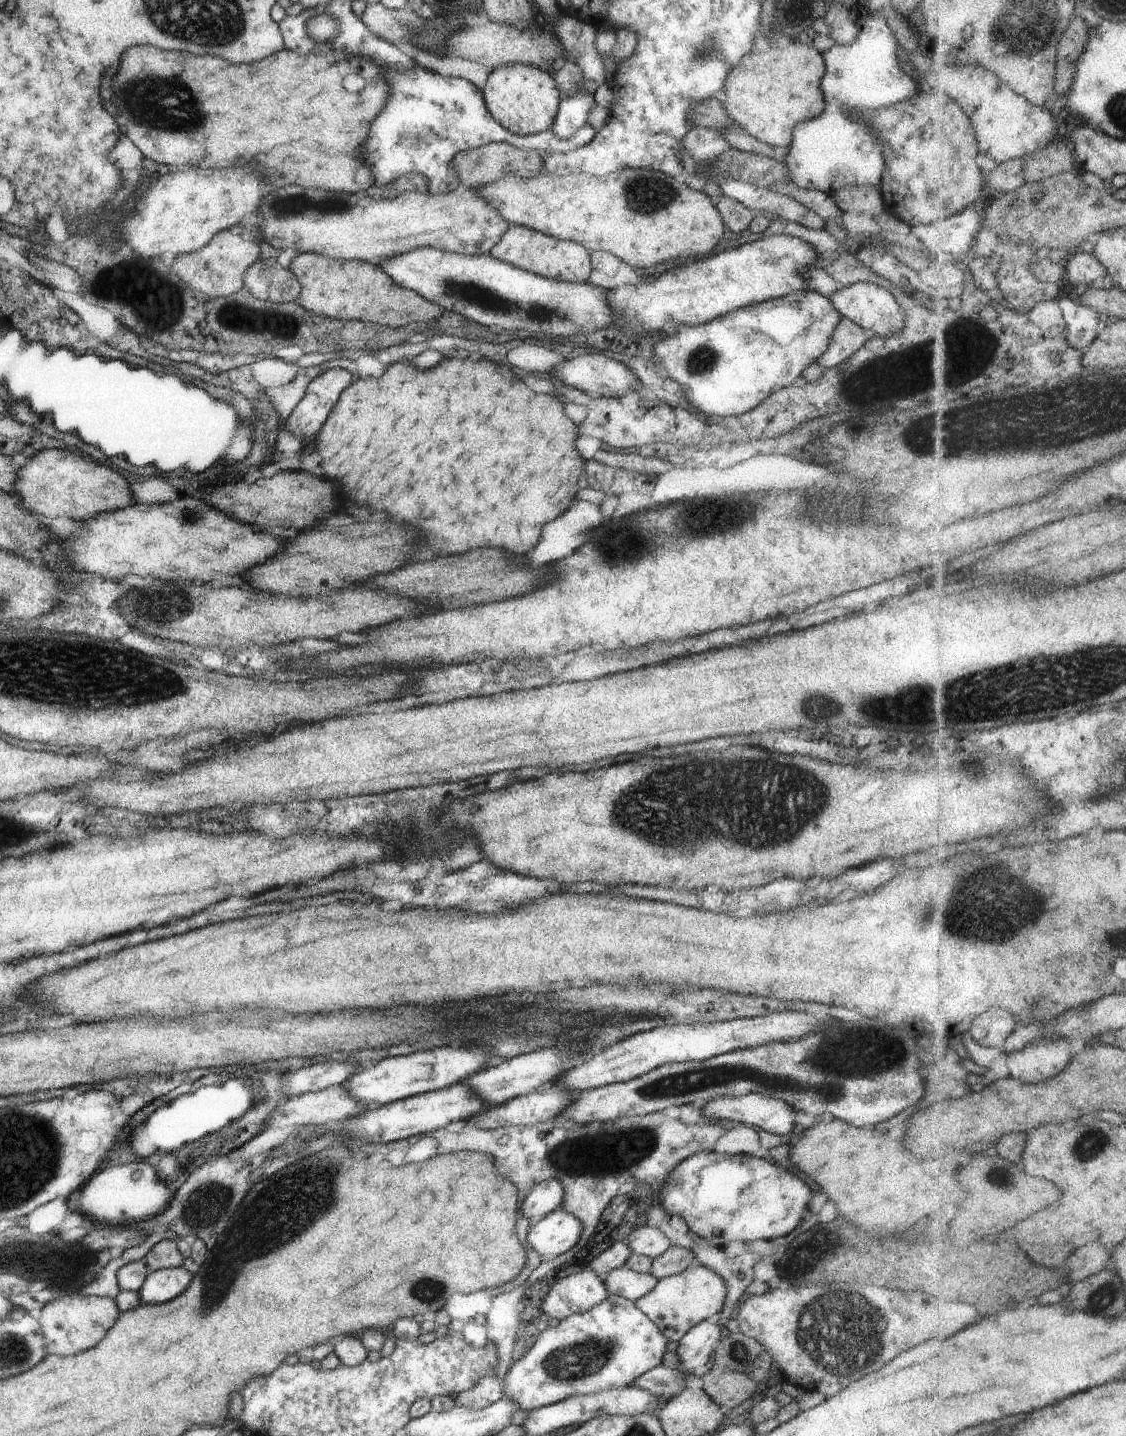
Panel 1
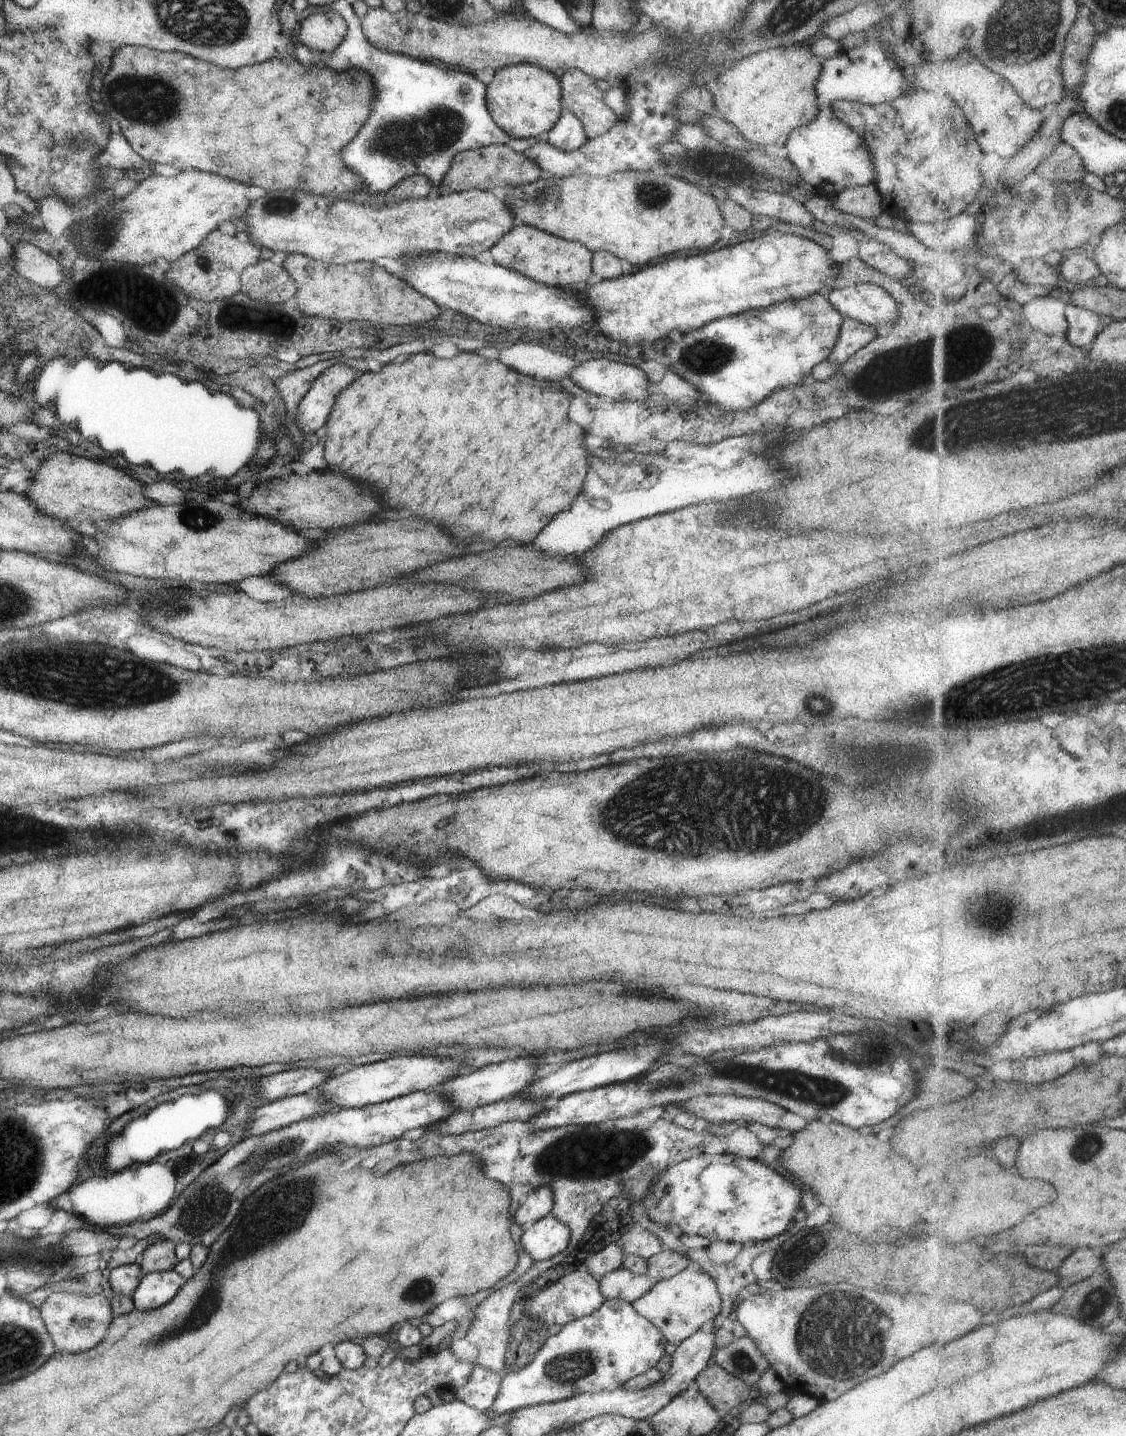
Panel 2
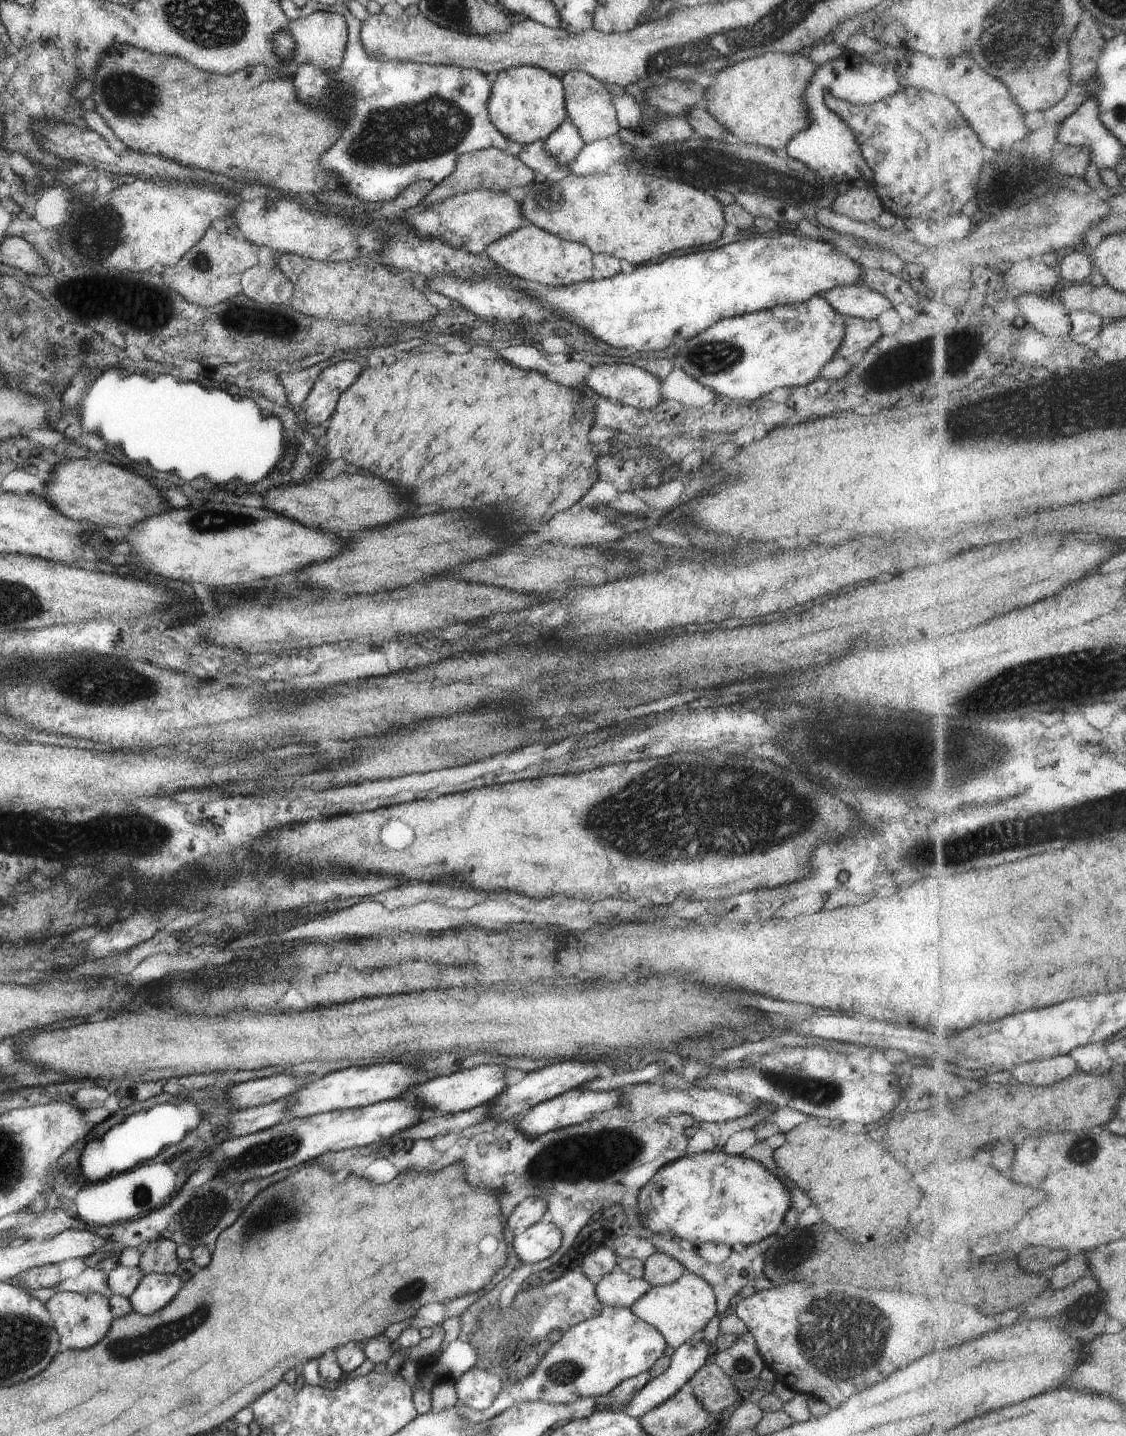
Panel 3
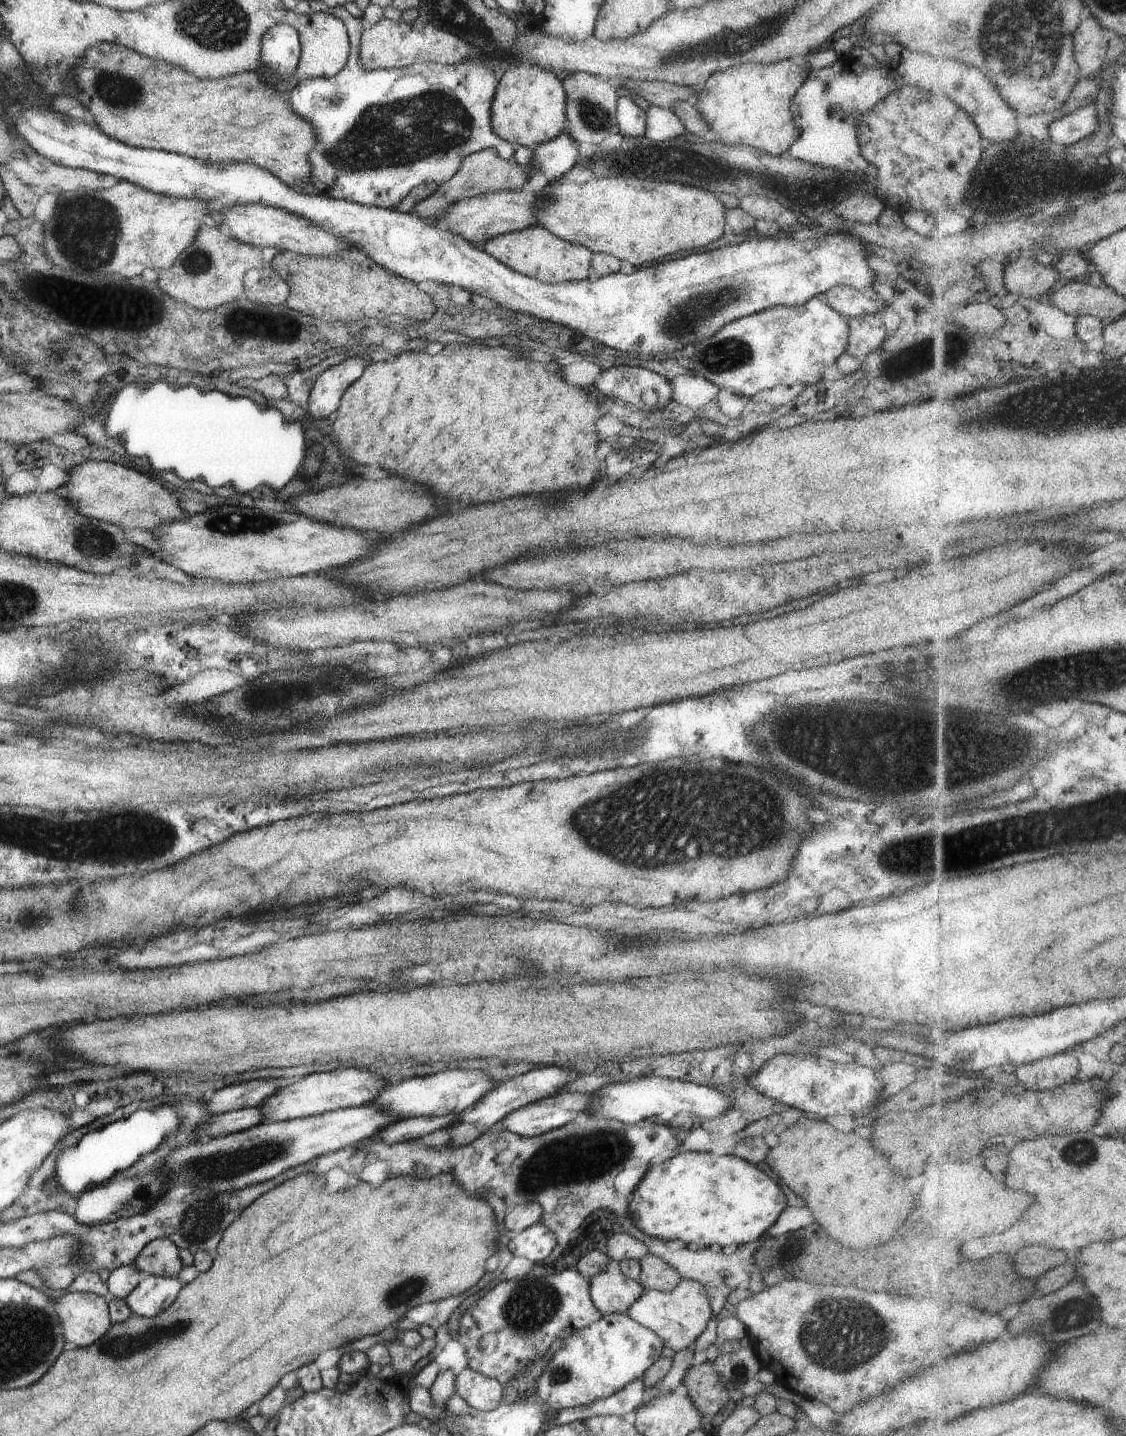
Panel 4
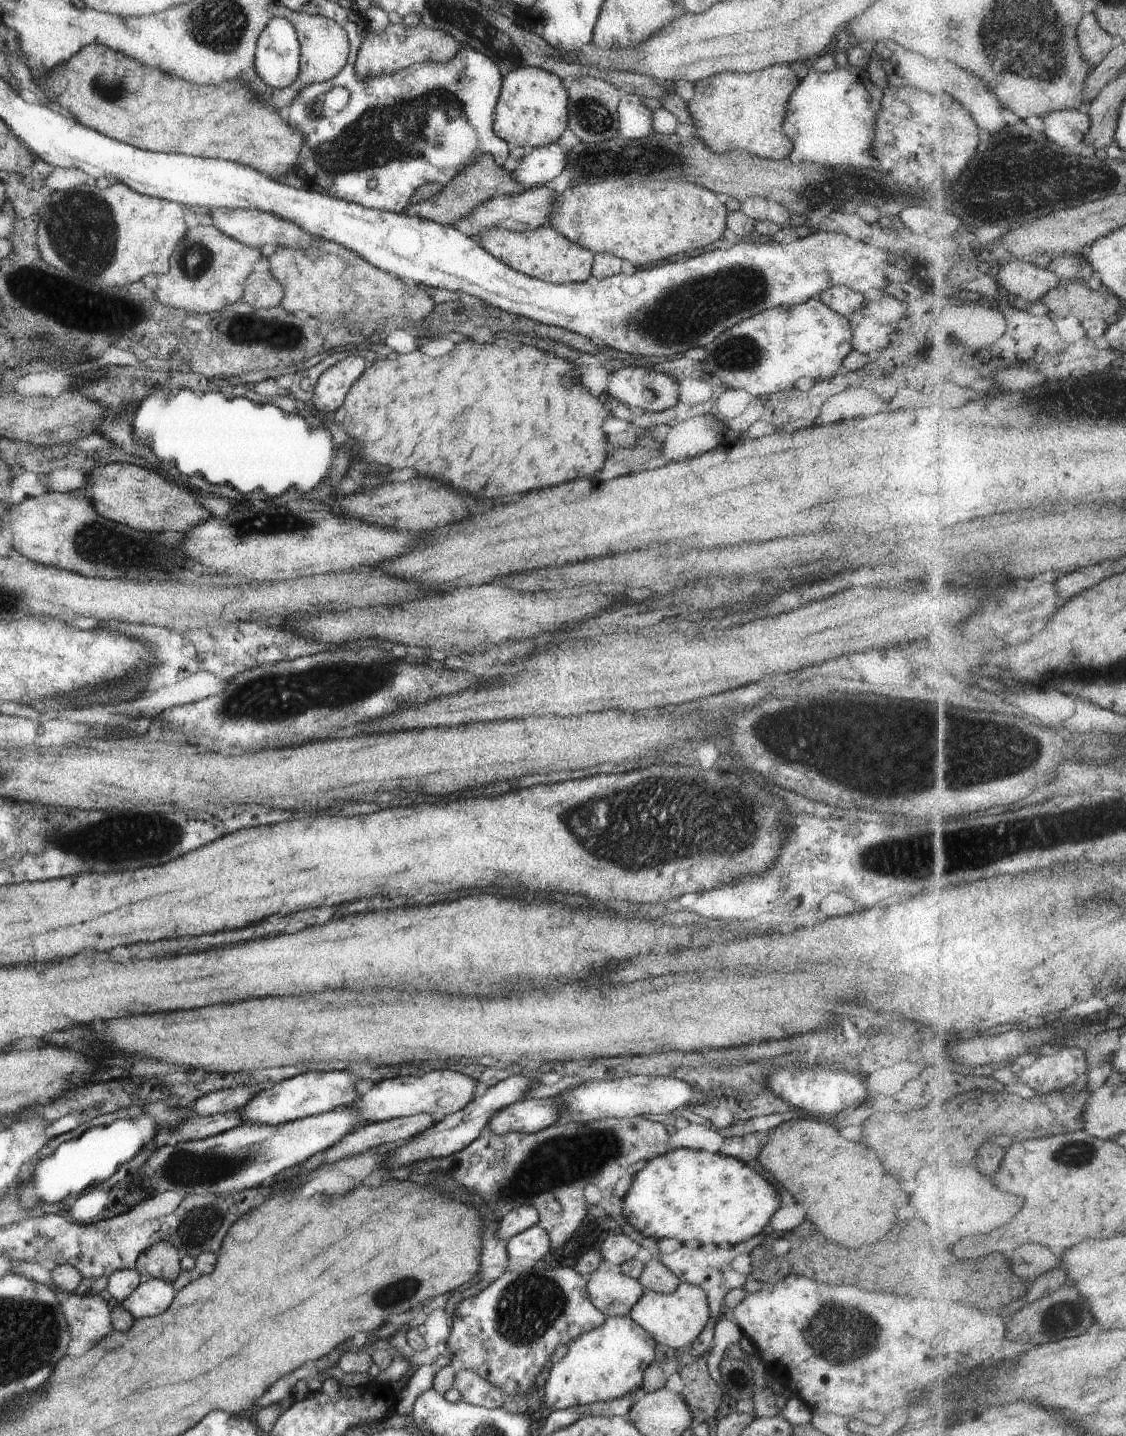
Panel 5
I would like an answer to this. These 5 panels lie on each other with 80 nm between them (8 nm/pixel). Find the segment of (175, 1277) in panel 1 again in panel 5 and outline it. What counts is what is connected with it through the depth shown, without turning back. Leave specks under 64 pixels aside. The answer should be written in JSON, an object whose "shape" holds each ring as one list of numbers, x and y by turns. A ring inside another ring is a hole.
{"shape":[[147,1278,139,1283,122,1302,122,1307,133,1320,152,1317,163,1312,172,1301,175,1290,172,1283,161,1279]]}

